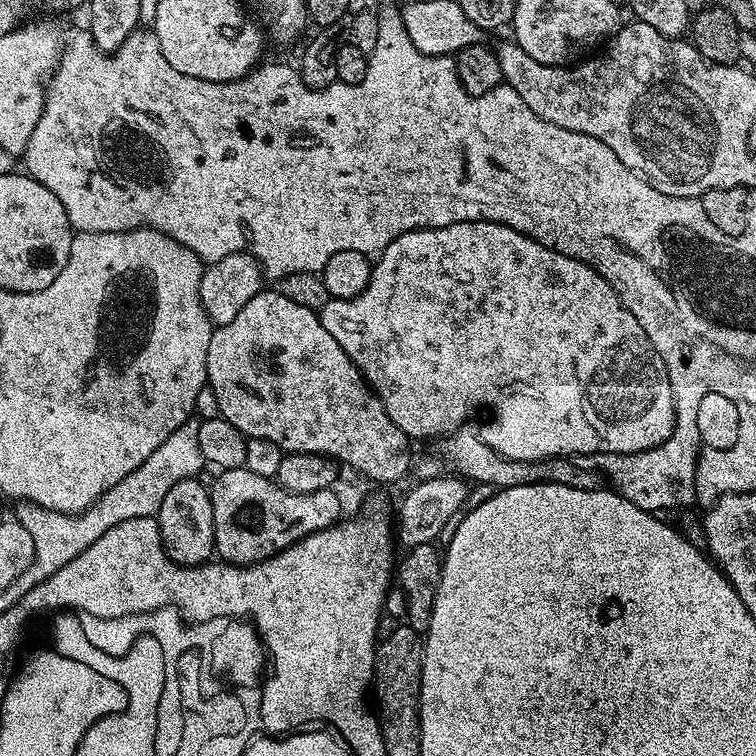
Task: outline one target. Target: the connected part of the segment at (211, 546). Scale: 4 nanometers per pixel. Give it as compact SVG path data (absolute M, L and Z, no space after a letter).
M193 478L174 482L170 486L166 498L162 498L160 511L156 513L154 519L160 528L160 540L164 544L164 553L176 564L183 564L185 568L193 568L196 564L207 564L213 559L216 543L214 542L214 506L212 505L212 493L207 483L203 484L203 479Z

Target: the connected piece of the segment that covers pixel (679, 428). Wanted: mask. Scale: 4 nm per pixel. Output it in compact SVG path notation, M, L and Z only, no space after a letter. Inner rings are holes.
M698 416L677 420L670 438L657 448L634 454L599 452L593 456L581 456L578 463L582 468L599 472L607 483L634 506L653 514L668 514L671 508L684 508L697 503L694 474L702 451L698 434Z

